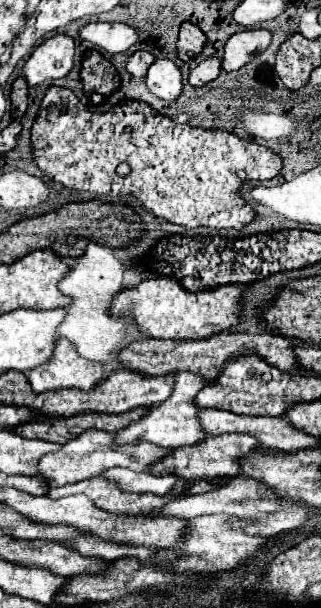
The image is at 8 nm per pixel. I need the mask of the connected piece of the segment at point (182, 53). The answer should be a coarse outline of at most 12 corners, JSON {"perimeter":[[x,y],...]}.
{"perimeter":[[182,23],[178,57],[190,61],[202,51],[206,35],[196,23]]}

